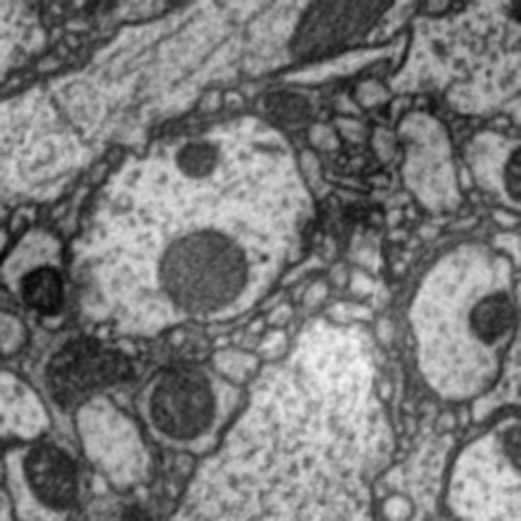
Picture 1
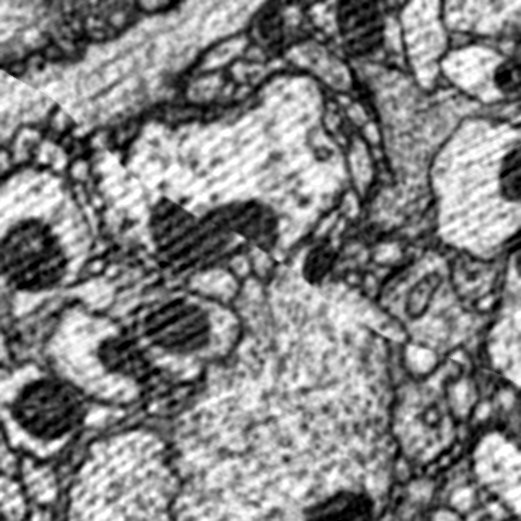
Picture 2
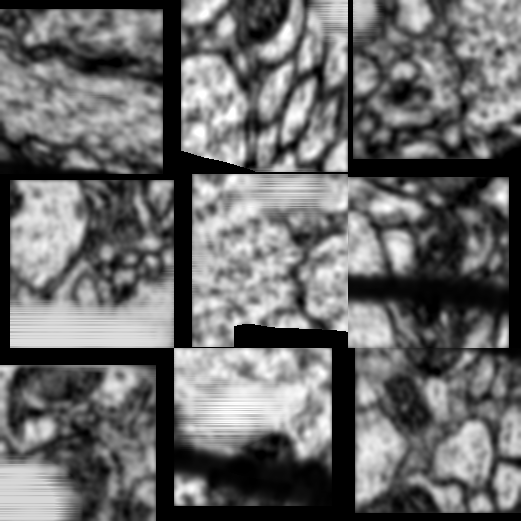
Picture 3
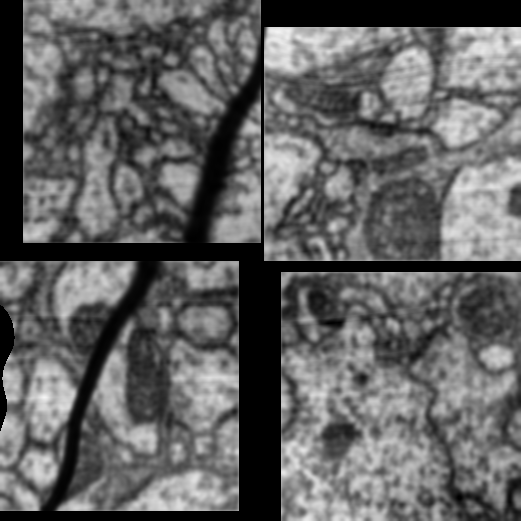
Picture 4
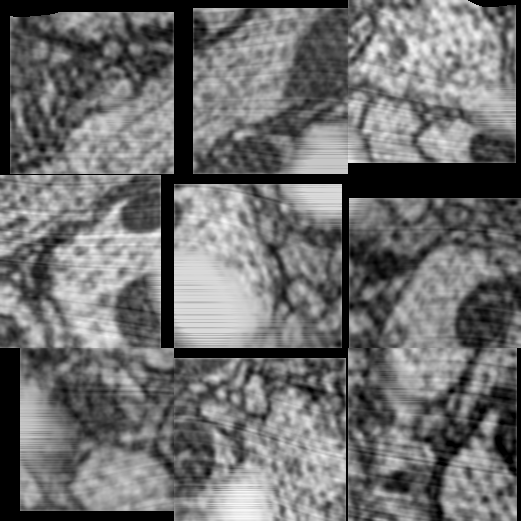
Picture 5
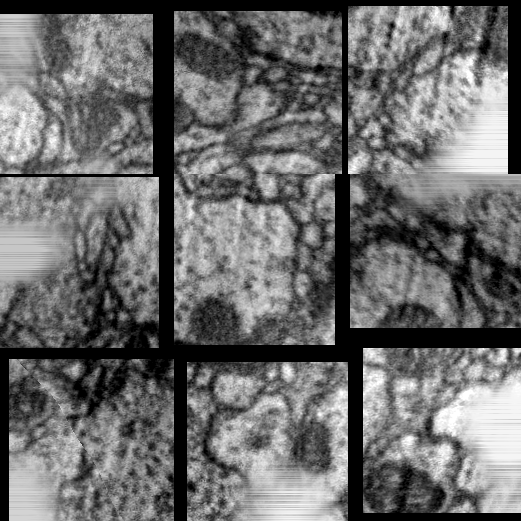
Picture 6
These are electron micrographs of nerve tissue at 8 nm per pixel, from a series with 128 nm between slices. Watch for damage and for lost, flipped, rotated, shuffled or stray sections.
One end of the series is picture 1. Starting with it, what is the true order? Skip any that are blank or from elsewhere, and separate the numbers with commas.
1, 5, 3, 2, 6, 4

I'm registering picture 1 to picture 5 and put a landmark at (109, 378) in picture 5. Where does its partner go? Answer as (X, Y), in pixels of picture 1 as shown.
(109, 332)

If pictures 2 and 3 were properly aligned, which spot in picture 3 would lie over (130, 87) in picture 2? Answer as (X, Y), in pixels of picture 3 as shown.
(318, 408)

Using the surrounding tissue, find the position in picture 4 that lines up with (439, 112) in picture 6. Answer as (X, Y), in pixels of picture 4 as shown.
(38, 76)

